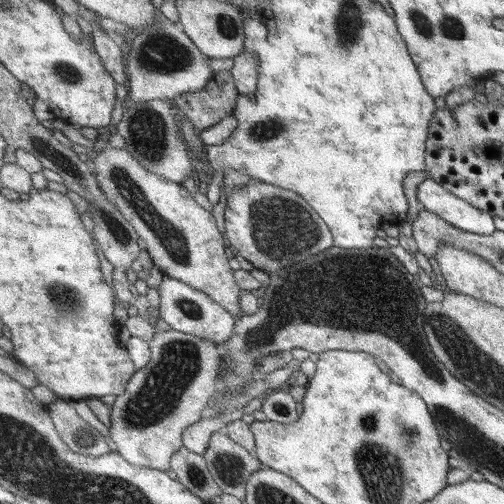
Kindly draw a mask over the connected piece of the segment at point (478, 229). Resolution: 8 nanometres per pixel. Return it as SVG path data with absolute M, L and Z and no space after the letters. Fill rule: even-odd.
M426 177L418 185L417 197L425 209L461 230L483 235L492 235L497 231L492 214L471 206L433 178Z

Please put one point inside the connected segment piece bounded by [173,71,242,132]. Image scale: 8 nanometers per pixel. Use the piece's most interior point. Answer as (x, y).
(208, 107)

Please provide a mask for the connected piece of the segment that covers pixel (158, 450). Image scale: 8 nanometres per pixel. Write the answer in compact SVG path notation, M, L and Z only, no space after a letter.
M175 329L158 330L150 342L152 359L145 368L134 374L125 392L117 397L110 408L109 436L117 445L117 452L134 466L153 468L171 473L172 460L184 446L184 431L200 422L219 393L221 347L209 339L199 338Z

